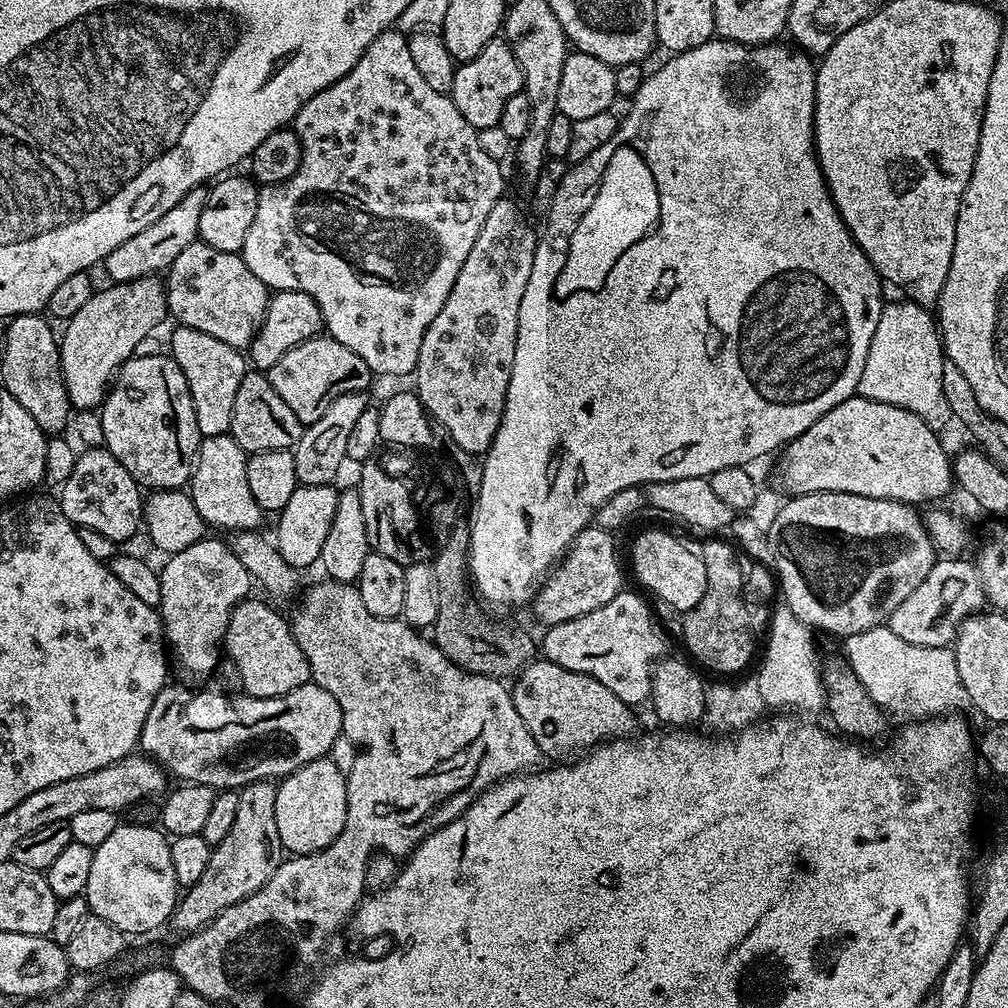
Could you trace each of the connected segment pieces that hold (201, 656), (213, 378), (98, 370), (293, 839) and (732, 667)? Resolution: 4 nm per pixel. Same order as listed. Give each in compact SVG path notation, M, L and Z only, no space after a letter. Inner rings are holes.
M205 538L186 546L186 550L173 552L167 557L164 568L159 569L160 585L162 594L158 611L160 621L164 624L164 639L170 660L173 665L180 667L180 672L188 680L204 680L208 675L217 671L222 660L222 645L224 642L224 631L228 627L228 613L241 600L249 595L248 592L254 585L254 578L238 562L238 558L232 553L227 543L222 544L218 540Z
M176 326L172 332L170 355L186 378L201 437L225 435L232 427L238 382L242 382L246 371L245 353L239 348L231 348L226 342L221 342L219 338L202 330Z
M156 274L142 276L125 284L112 284L93 291L92 296L71 319L67 321L64 336L59 341L60 368L64 372L64 382L68 385L68 398L76 410L96 410L103 405L106 389L120 365L137 355L140 343L160 324L160 319L168 312L168 297L165 281Z
M327 758L315 760L294 770L279 781L274 802L274 818L278 822L278 838L280 847L285 853L297 856L308 856L311 852L320 852L342 834L346 814L348 813L348 782L345 773L334 766L334 762Z
M720 538L709 539L712 541L702 548L706 594L702 594L702 602L698 602L698 606L683 613L684 644L692 651L691 659L697 665L705 664L712 672L740 674L748 668L746 666L756 652L756 643L761 643L769 627L768 603L772 600L772 592L774 596L774 576L765 565L753 560L735 543L727 544L716 539Z

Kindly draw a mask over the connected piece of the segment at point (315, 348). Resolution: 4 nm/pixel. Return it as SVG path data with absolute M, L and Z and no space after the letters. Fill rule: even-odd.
M327 334L313 337L298 346L294 346L278 362L266 372L268 380L278 390L278 398L294 410L294 418L298 418L301 424L307 426L318 422L326 410L338 397L345 396L351 392L363 392L374 380L374 373L354 350L342 346L342 342L332 339Z

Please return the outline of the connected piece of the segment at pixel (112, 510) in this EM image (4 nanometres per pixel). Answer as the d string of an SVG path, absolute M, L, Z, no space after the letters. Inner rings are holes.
M103 446L91 448L77 456L74 470L70 473L70 478L66 478L59 492L62 514L66 514L66 518L70 518L70 522L76 525L77 529L98 530L98 534L106 534L106 538L117 542L128 540L136 531L138 533L141 531L144 514L144 500L142 495L140 496L141 485L136 483L134 477L126 470L126 466L122 466L122 462L118 462L118 458L114 458L114 454L110 454Z

